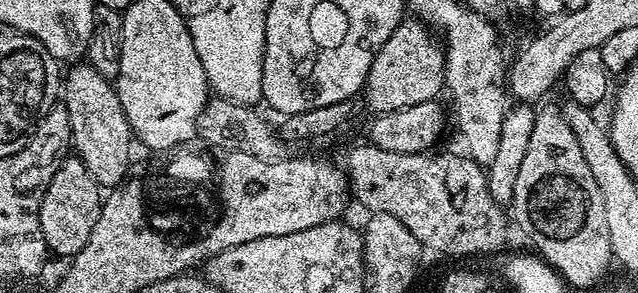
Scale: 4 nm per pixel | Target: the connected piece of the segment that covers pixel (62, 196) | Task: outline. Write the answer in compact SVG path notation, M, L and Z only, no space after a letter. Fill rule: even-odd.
M65 158L47 186L42 208L39 209L39 223L49 251L53 255L66 256L65 258L75 257L90 240L90 233L94 230L94 221L98 218L102 202L101 187L90 176L80 158Z

